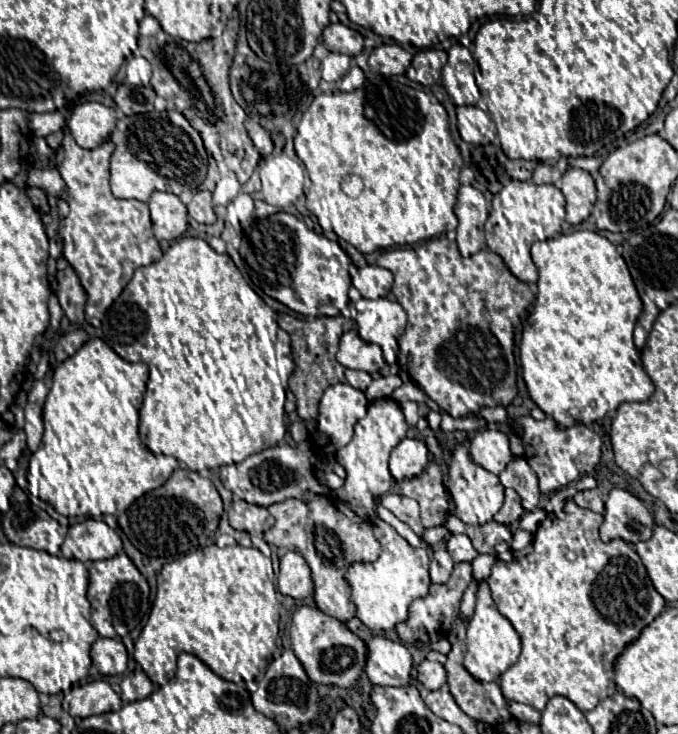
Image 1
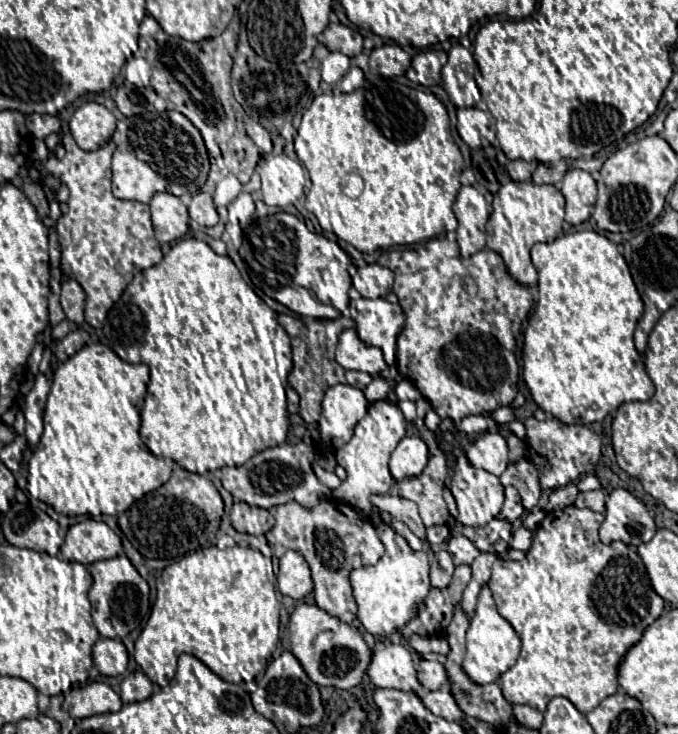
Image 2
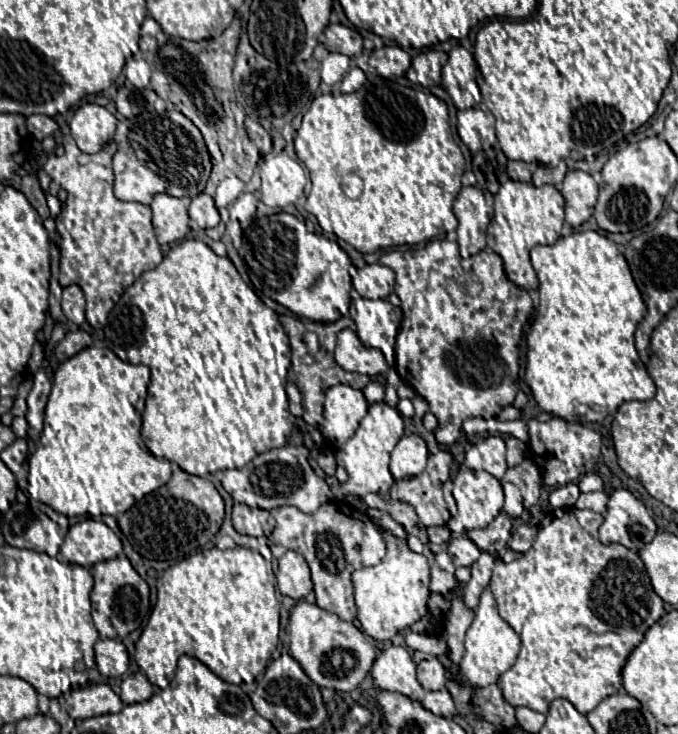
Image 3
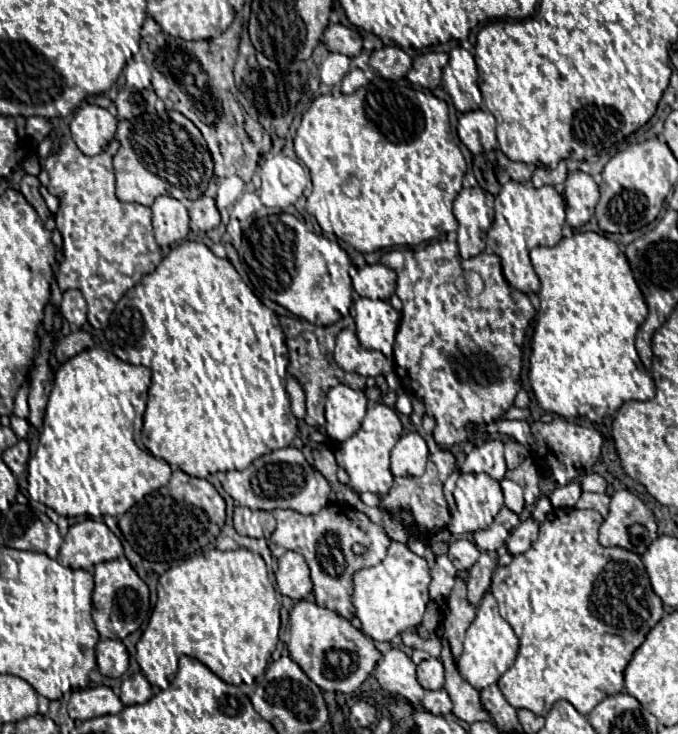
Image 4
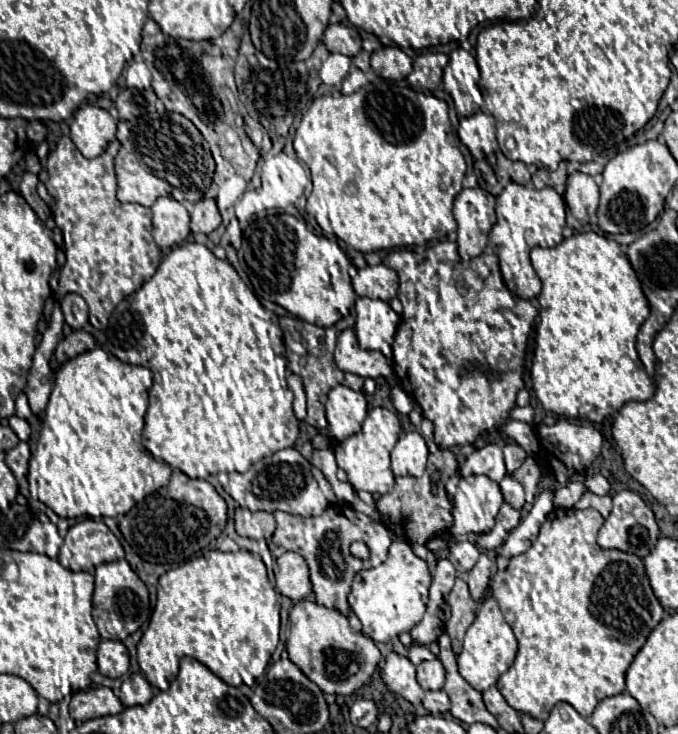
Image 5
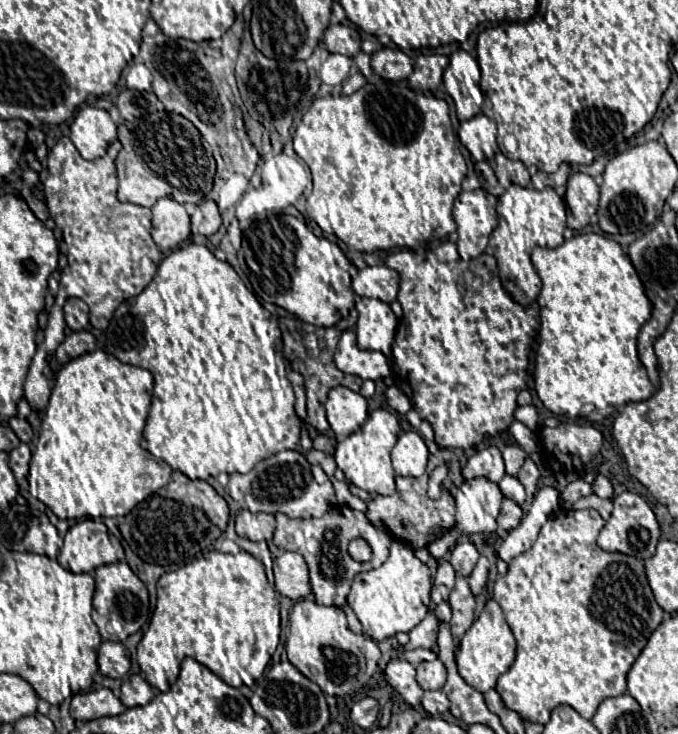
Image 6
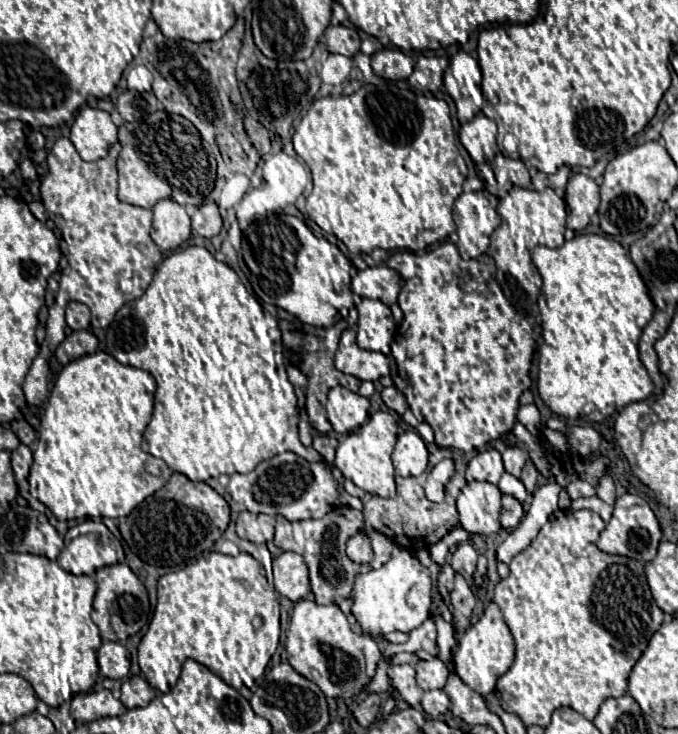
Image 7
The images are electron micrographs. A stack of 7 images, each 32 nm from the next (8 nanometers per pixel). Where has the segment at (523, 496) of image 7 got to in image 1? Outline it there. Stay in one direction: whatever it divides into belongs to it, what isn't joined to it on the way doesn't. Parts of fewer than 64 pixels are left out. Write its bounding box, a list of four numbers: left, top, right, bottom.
[494,488,524,526]

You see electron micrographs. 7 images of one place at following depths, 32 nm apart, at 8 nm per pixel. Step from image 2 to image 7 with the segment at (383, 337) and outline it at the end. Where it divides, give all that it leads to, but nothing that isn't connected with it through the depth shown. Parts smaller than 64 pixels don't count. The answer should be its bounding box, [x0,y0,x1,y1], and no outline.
[356,298,396,354]

